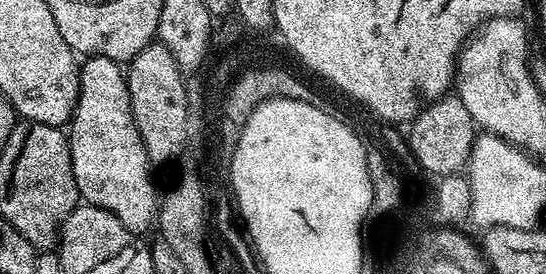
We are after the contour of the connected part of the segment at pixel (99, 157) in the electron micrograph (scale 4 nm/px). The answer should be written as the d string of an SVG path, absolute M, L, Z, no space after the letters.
M90 56L87 64L81 65L78 74L78 104L68 125L70 157L76 178L78 195L87 204L94 204L112 213L129 232L146 234L154 224L158 212L158 196L154 193L154 180L150 177L152 165L146 153L143 133L138 131L138 121L134 118L134 107L130 105L130 91L126 85L124 68L119 61L103 56Z

